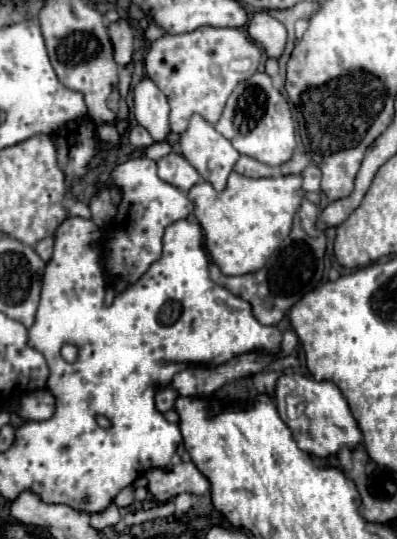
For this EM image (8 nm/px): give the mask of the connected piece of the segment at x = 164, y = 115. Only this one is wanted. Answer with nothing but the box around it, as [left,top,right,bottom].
[134,79,170,141]

